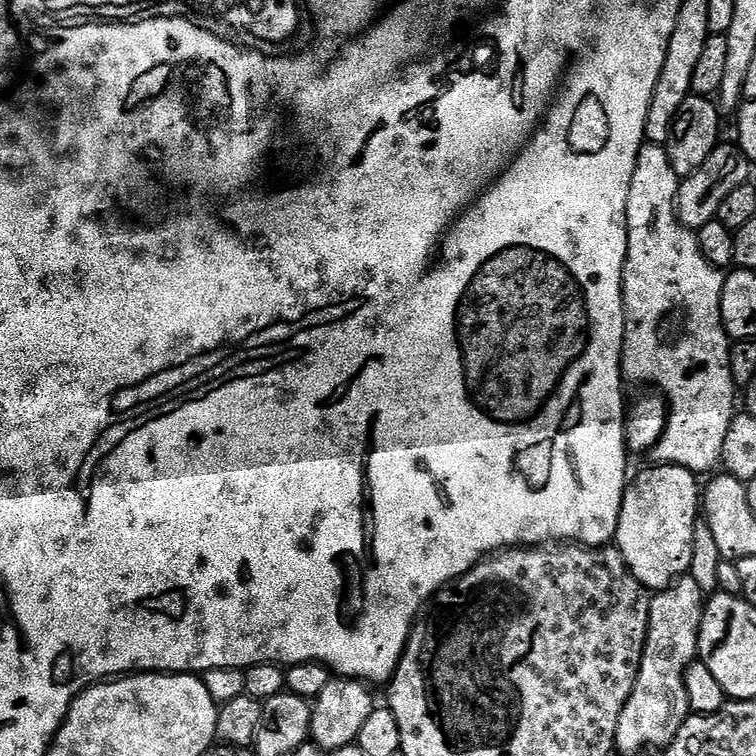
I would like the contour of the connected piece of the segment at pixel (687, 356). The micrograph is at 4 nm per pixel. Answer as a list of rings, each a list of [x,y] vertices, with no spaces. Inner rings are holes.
[[[645,143],[636,156],[636,165],[630,178],[630,194],[626,202],[626,218],[628,219],[628,249],[624,263],[624,353],[620,359],[620,367],[625,381],[636,384],[653,384],[653,389],[658,390],[668,402],[668,421],[662,438],[653,446],[650,453],[651,459],[656,464],[673,464],[682,466],[686,470],[697,474],[711,473],[712,467],[720,464],[722,442],[726,442],[726,430],[730,430],[730,422],[738,408],[738,385],[732,380],[730,366],[728,365],[728,350],[730,341],[724,332],[722,318],[720,317],[720,303],[722,302],[722,286],[725,273],[714,267],[706,258],[702,258],[702,250],[696,241],[693,229],[681,224],[676,216],[676,195],[680,189],[681,177],[677,176],[674,166],[670,166],[667,147],[663,144]]]

